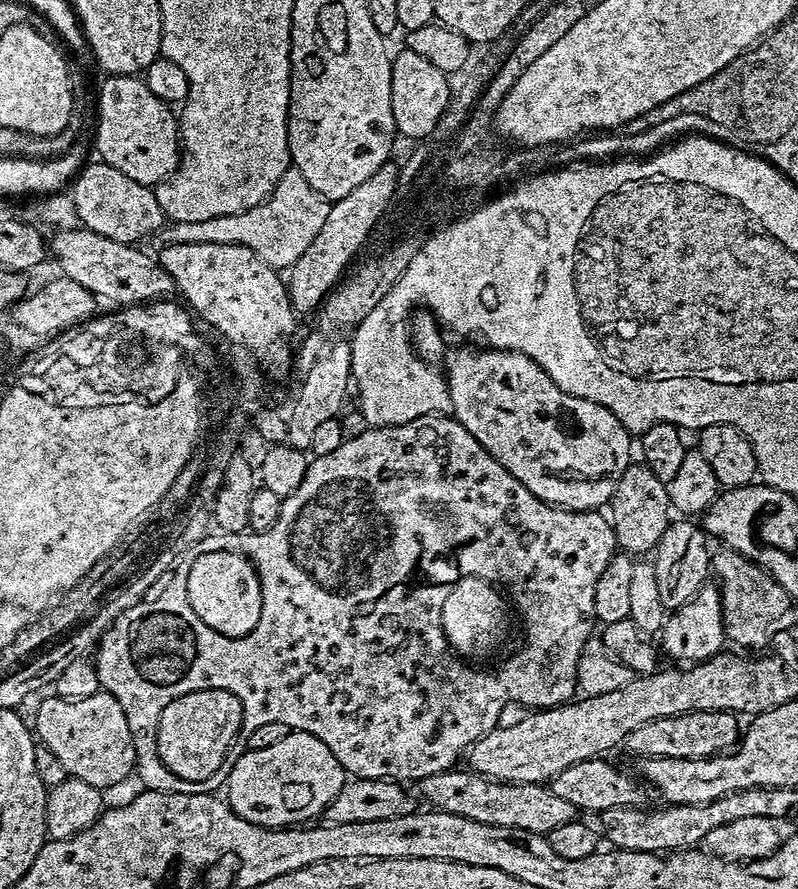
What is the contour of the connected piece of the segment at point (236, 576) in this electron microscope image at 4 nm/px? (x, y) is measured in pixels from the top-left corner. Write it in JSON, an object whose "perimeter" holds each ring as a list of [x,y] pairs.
{"perimeter":[[[212,551],[210,554],[197,553],[187,575],[187,601],[193,607],[195,616],[216,633],[226,637],[245,636],[258,624],[262,614],[262,592],[260,576],[251,561],[241,553]]]}

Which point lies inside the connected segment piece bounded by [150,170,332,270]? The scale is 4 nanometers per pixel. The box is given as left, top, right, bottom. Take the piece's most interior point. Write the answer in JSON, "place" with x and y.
{"place":[279,229]}

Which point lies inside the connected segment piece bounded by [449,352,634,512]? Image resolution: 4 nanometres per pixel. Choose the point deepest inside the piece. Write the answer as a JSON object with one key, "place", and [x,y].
{"place":[568,451]}

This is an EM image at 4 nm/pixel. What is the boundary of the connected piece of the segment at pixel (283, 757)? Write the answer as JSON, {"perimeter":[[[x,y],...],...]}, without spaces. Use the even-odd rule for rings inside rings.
{"perimeter":[[[289,731],[282,742],[274,742],[274,746],[262,746],[262,750],[248,748],[232,764],[228,772],[228,796],[226,803],[235,816],[241,816],[246,822],[257,824],[263,828],[287,828],[300,826],[311,816],[319,817],[324,807],[342,790],[346,773],[344,767],[334,758],[330,749],[316,736],[308,732]]]}

